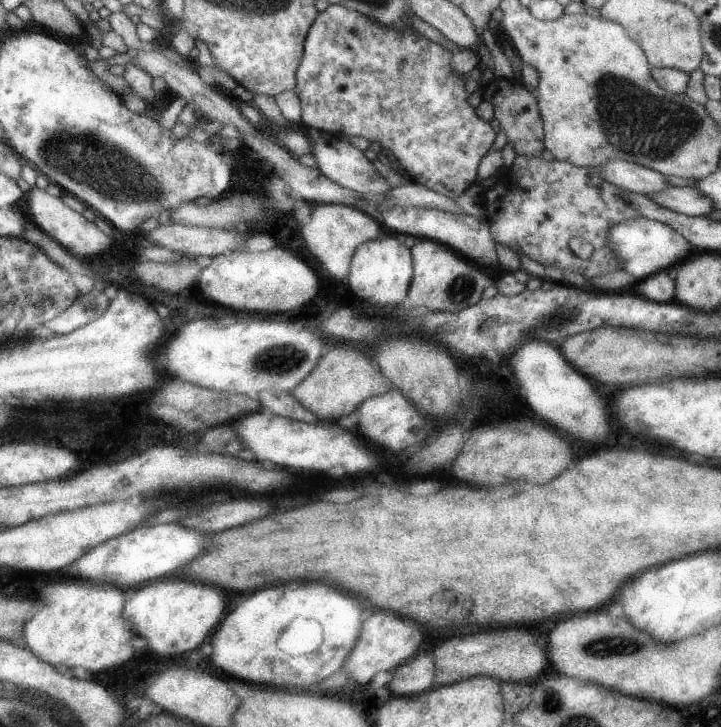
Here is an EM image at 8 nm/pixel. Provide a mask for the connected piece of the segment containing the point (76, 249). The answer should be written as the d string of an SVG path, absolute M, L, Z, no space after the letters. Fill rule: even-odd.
M31 186L27 194L27 218L43 233L46 233L62 248L65 248L71 255L75 254L77 258L85 256L95 256L99 252L105 252L111 244L109 236L105 236L93 222L87 222L82 214L77 214L75 210L68 208L59 197L53 197L47 194L45 190L39 190Z

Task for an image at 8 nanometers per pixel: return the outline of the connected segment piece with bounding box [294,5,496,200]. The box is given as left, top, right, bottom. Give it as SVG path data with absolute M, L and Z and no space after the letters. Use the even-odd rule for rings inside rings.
M328 5L325 10L317 14L315 21L311 24L309 31L304 39L302 58L295 72L294 92L301 104L300 124L309 126L317 131L325 131L329 134L338 136L357 136L369 140L370 143L378 142L382 152L391 152L395 157L396 165L410 179L420 186L433 190L449 199L455 199L464 191L469 189L477 181L477 168L481 158L491 150L491 145L496 137L489 122L483 122L473 111L473 108L467 104L469 94L463 89L466 76L459 77L455 75L449 67L451 52L443 49L440 45L426 40L420 36L415 30L407 26L403 31L383 27L377 22L361 17L354 11L342 8L338 5Z

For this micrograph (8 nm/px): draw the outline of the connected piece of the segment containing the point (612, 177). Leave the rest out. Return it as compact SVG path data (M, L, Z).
M608 159L600 168L600 178L621 191L648 196L667 186L663 175L634 163Z

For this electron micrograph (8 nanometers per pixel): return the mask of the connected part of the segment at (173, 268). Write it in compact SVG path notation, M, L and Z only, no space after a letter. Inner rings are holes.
M179 256L177 262L168 264L143 261L133 268L133 272L145 286L167 294L179 294L179 290L189 290L189 286L197 285L196 275L200 272L194 258Z

